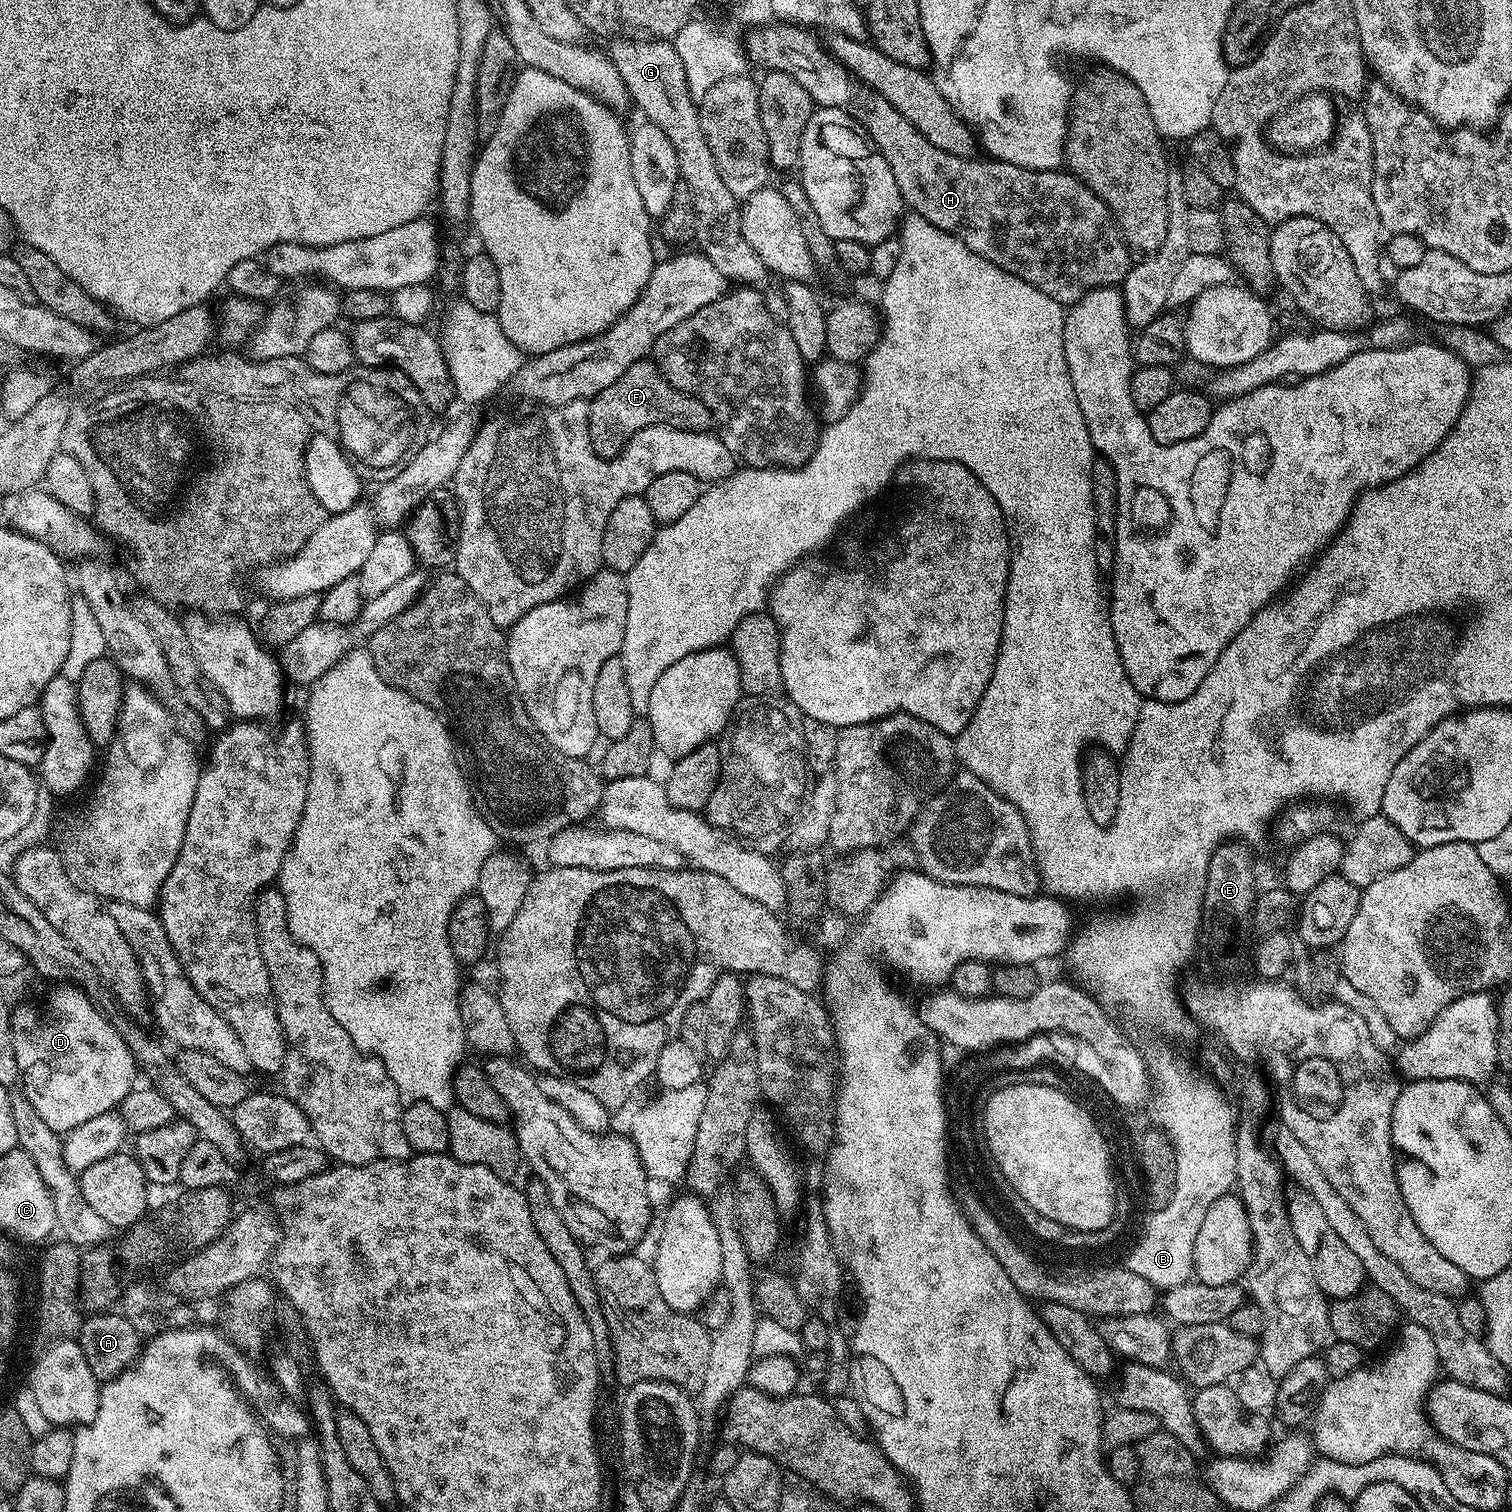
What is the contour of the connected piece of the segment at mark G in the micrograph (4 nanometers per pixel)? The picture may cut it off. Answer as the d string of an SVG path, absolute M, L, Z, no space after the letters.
M651 38L632 39L636 40L613 39L610 59L618 74L622 74L622 82L626 82L631 103L637 104L644 111L643 119L664 131L666 138L670 138L674 146L681 181L689 187L693 196L696 215L694 240L696 244L700 243L700 255L710 258L714 270L718 270L718 274L722 274L730 282L740 286L760 286L764 279L769 279L770 273L764 267L762 258L754 254L750 242L742 238L741 201L734 194L730 194L726 182L722 182L722 174L718 174L714 154L710 154L710 142L706 142L706 134L702 130L700 109L688 93L682 62L676 57L671 43Z

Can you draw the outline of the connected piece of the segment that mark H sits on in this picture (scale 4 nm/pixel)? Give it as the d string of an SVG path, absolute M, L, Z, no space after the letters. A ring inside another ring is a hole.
M771 22L757 27L748 36L747 57L753 65L761 64L761 69L790 74L794 82L802 82L802 90L810 94L813 105L833 108L850 114L864 130L871 145L886 158L894 182L898 182L900 199L908 204L915 215L926 218L938 230L958 238L974 254L986 258L999 268L1007 268L1010 274L1021 276L1042 294L1050 294L1054 302L1071 306L1077 304L1088 292L1096 288L1110 288L1123 285L1128 269L1134 263L1133 253L1124 240L1124 233L1112 217L1112 211L1083 182L1067 170L1038 172L1014 166L991 158L976 160L966 156L955 156L938 146L934 146L920 131L882 94L867 88L856 76L852 76L815 40L813 33L802 26Z

